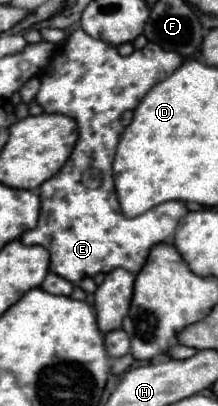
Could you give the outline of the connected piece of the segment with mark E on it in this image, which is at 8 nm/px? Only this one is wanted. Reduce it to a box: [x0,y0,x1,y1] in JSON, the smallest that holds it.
[22,30,188,284]

